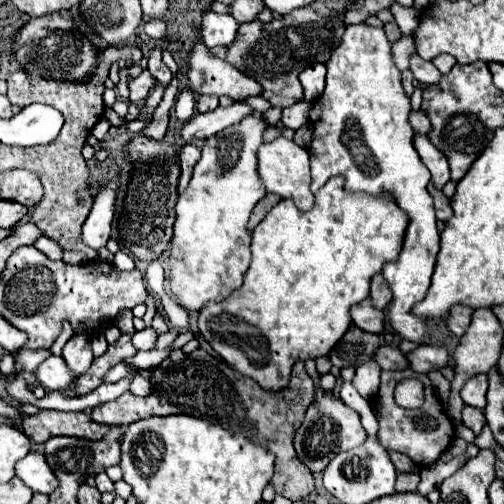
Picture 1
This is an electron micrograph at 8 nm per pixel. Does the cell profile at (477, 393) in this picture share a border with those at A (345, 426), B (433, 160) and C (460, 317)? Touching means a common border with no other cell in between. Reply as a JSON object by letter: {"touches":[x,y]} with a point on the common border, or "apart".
{"A":"apart","B":"apart","C":"apart"}

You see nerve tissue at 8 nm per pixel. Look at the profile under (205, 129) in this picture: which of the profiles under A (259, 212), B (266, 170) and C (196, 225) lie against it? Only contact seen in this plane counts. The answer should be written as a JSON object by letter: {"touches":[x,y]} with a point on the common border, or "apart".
{"A":"apart","B":"apart","C":{"touches":[229,126]}}

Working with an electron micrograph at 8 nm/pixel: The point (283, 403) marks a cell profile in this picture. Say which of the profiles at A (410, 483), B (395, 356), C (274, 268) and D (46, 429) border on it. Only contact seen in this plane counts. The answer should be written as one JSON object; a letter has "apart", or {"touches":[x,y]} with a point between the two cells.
{"A":"apart","B":"apart","C":{"touches":[254,379]},"D":{"touches":[97,422]}}

